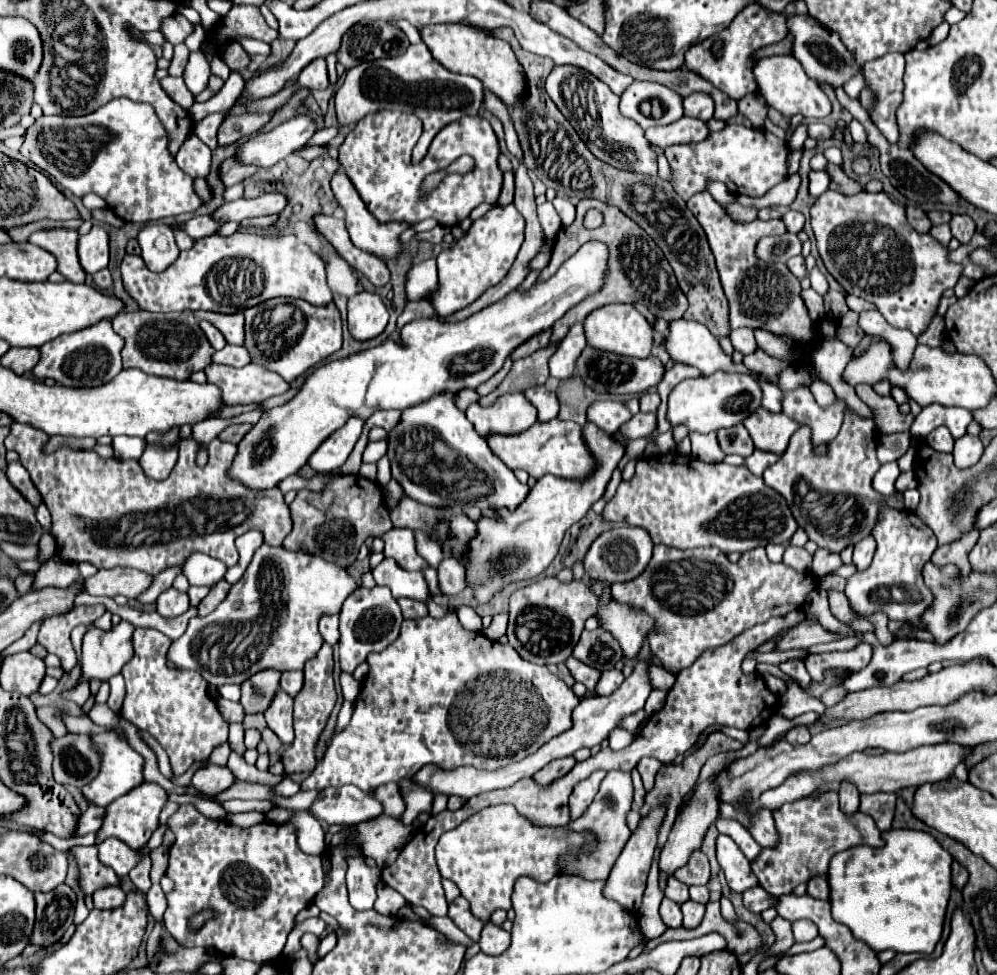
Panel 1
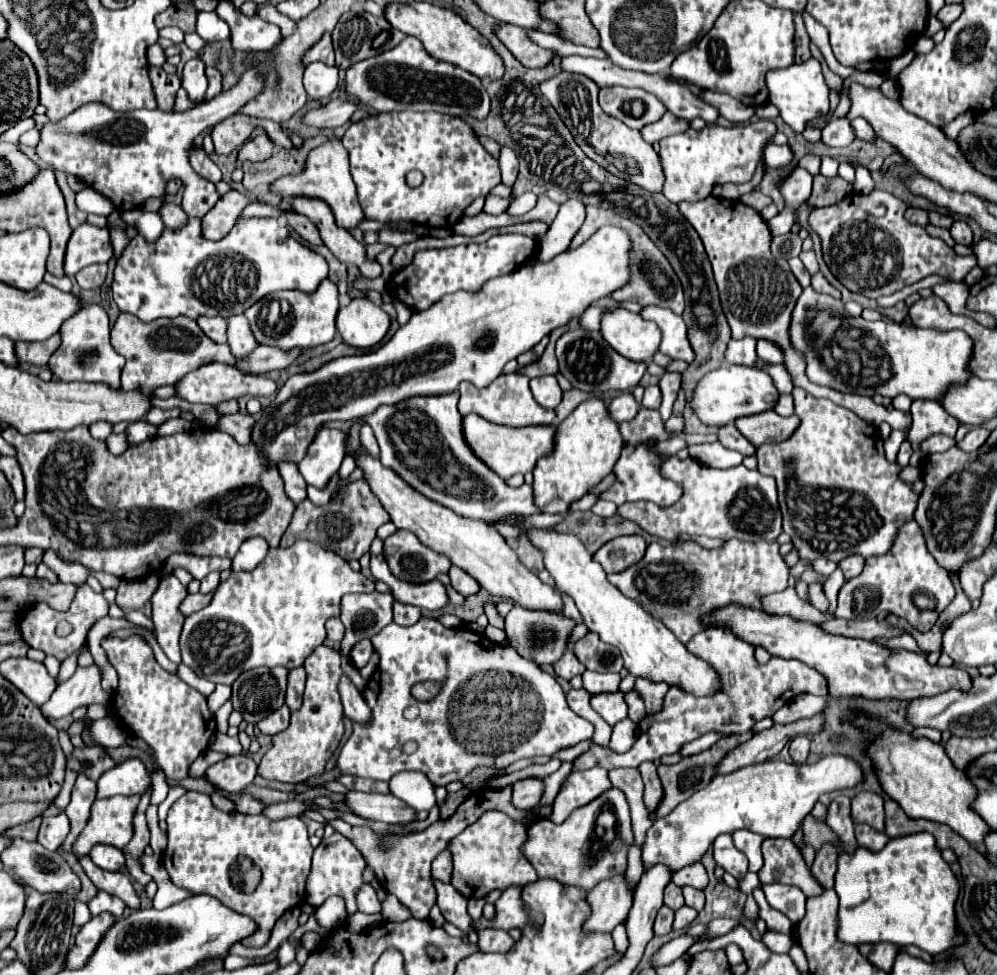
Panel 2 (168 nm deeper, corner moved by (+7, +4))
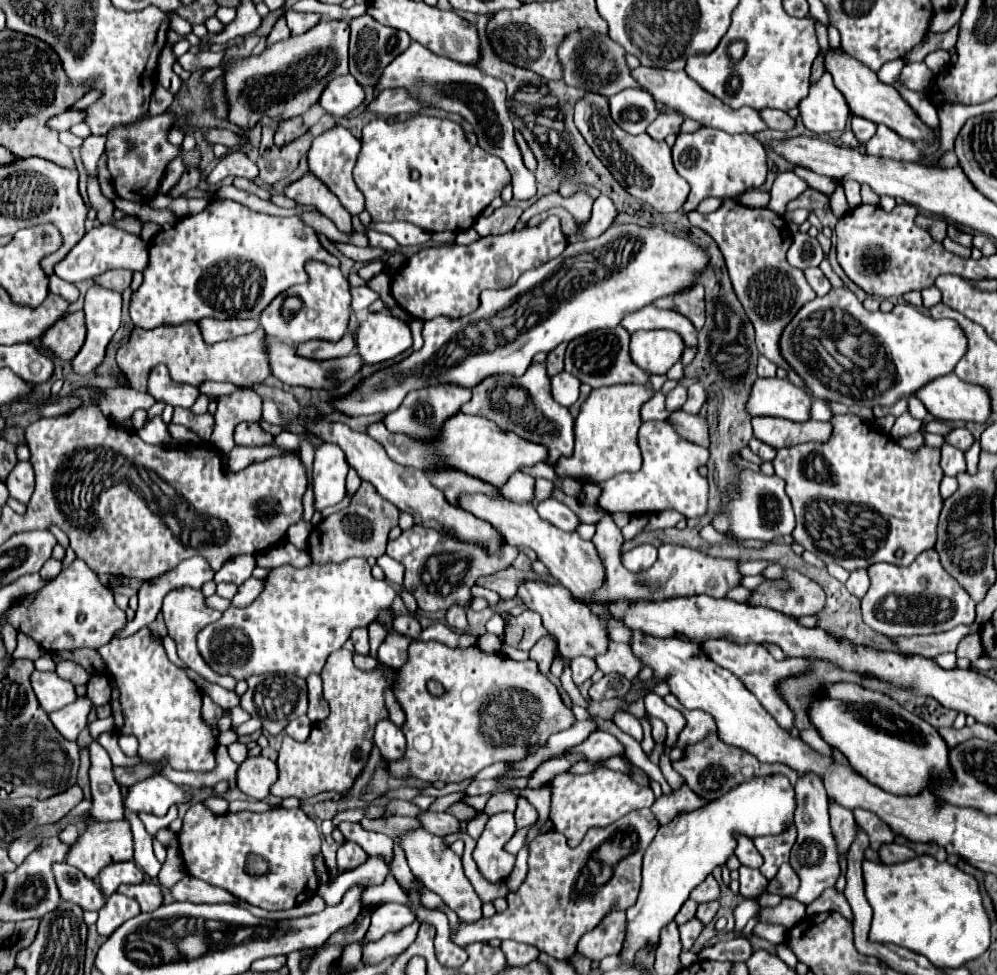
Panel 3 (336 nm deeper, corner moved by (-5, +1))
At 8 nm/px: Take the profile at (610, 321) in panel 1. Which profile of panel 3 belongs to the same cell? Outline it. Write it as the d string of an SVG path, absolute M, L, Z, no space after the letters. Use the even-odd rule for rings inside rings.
M672 330L636 332L630 336L630 356L648 374L666 374L682 356L684 342Z

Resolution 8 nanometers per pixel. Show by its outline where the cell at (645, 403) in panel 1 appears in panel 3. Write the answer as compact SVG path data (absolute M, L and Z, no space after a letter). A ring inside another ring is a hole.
M680 384L666 394L666 408L669 411L681 409L684 402L686 402L686 388L680 386Z

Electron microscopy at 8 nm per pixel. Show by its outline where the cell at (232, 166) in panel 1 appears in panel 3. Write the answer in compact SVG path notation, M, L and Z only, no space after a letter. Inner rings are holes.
M300 116L290 118L290 120L284 120L284 122L280 122L280 126L278 126L278 130L276 130L274 142L276 142L278 146L286 146L286 142L300 138L300 134L304 134L306 130L308 130L308 128L302 124L302 118L300 118Z

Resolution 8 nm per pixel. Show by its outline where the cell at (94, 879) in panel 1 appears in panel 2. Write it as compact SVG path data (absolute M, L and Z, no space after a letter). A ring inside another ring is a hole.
M86 857L86 859L80 859L80 865L84 867L86 875L90 877L90 881L92 881L98 889L102 889L102 891L106 891L106 893L110 893L110 895L120 897L130 909L138 909L138 907L140 907L140 897L136 895L134 885L132 885L132 881L130 881L128 875L124 875L124 873L120 873L120 871L116 871L116 873L104 871L104 869L96 867L88 857Z

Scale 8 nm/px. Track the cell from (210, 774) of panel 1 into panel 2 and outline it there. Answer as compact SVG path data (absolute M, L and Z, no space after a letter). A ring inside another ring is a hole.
M240 753L212 765L206 771L206 777L224 791L244 791L256 777L256 763L252 757Z

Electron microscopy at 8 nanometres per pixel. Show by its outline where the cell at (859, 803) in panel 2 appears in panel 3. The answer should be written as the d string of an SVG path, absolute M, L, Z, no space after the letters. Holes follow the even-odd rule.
M856 808L856 810L854 810L854 818L856 818L856 822L864 828L864 832L868 834L872 850L878 850L880 844L894 840L892 828L890 828L884 820L880 820L876 814L872 814L870 810Z

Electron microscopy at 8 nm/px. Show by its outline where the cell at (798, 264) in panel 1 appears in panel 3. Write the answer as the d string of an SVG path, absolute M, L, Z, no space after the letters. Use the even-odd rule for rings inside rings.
M808 268L808 270L804 270L804 274L806 274L808 284L812 286L812 290L814 290L818 296L824 296L824 294L832 288L830 282L828 282L828 278L822 274L820 268Z

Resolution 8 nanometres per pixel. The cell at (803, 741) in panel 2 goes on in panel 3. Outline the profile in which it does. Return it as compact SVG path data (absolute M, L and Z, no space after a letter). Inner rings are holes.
M812 772L802 774L796 782L796 800L798 800L798 808L794 814L794 824L798 830L798 840L792 846L790 864L800 876L800 888L794 896L788 896L788 898L798 900L804 906L808 906L826 888L836 884L836 878L840 876L840 864L838 864L838 854L836 854L836 842L832 838L830 824L828 824L828 794L824 790L822 778Z

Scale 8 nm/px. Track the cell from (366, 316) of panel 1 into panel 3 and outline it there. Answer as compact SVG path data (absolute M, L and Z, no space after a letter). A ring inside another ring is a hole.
M370 312L358 326L356 348L366 364L392 360L412 346L412 334L404 320L388 312Z

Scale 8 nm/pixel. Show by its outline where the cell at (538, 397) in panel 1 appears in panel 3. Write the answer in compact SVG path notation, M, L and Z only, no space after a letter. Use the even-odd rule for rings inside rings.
M560 372L552 378L552 398L560 402L560 406L570 408L578 400L580 394L578 388L580 388L580 380L576 380L572 374Z

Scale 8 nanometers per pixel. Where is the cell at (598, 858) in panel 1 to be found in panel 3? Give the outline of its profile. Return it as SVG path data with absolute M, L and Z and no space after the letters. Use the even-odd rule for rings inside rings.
M638 810L632 814L626 814L620 818L620 822L614 822L606 828L592 828L582 838L582 842L572 848L568 846L568 838L564 834L558 834L556 830L548 830L546 834L538 834L530 844L530 858L528 858L528 876L518 888L518 892L508 894L508 908L502 914L494 914L492 918L480 918L478 922L466 924L460 922L460 928L456 934L452 934L452 942L458 946L466 946L470 942L488 942L492 938L498 940L516 940L522 944L532 944L538 950L546 952L552 958L568 958L572 950L576 950L576 944L580 936L600 924L600 920L612 910L630 908L640 892L640 868L642 868L642 856L652 838L656 836L660 824L654 818L652 812Z

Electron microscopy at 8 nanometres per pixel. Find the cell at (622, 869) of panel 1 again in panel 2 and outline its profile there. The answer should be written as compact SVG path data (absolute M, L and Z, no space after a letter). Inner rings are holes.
M626 877L600 883L588 895L590 915L584 921L584 933L612 933L620 925L632 907L632 893L628 891Z

